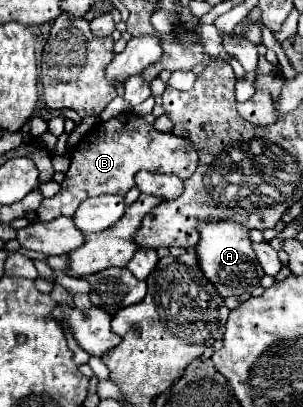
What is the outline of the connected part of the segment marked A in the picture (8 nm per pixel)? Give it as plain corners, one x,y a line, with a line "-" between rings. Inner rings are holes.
220,220
220,222
210,222
210,224
200,224
198,230
200,230
200,242
196,246
198,262
200,262
206,278
216,286
216,290
222,298
250,294
254,288
260,286
264,272
254,256
252,240
250,240
248,228
244,224

